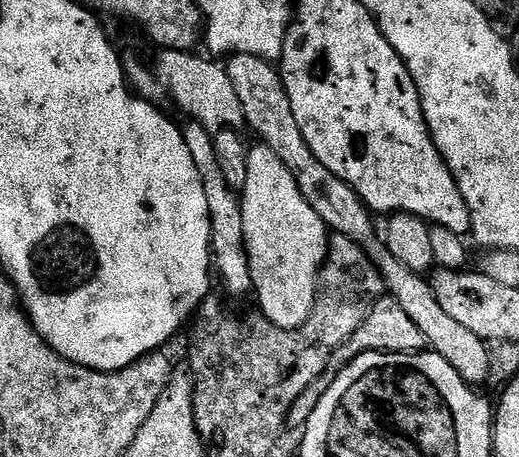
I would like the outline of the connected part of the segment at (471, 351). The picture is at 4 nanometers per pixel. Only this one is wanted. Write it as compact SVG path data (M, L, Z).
M234 53L228 58L225 70L231 79L231 87L235 87L235 95L239 95L245 125L253 128L260 144L271 147L271 151L275 151L275 155L283 159L283 167L291 171L295 183L299 183L299 191L303 191L307 203L315 207L315 215L319 215L319 219L323 219L325 226L333 233L347 235L347 239L362 245L365 254L381 272L388 296L394 297L399 307L403 307L403 311L407 311L407 315L411 315L411 319L418 324L428 348L447 359L447 363L451 363L451 367L459 371L461 378L470 387L485 385L489 380L490 346L481 341L479 335L467 331L467 327L462 327L456 319L451 319L451 315L447 315L443 307L439 307L428 280L422 274L412 273L410 269L403 267L403 263L399 263L399 259L391 255L384 240L378 234L377 237L373 234L374 214L361 202L354 189L343 183L343 179L331 175L331 171L327 171L327 167L323 167L323 163L315 159L315 151L307 147L307 139L303 139L303 131L299 131L299 122L291 112L291 99L287 99L287 91L278 66L255 55Z

